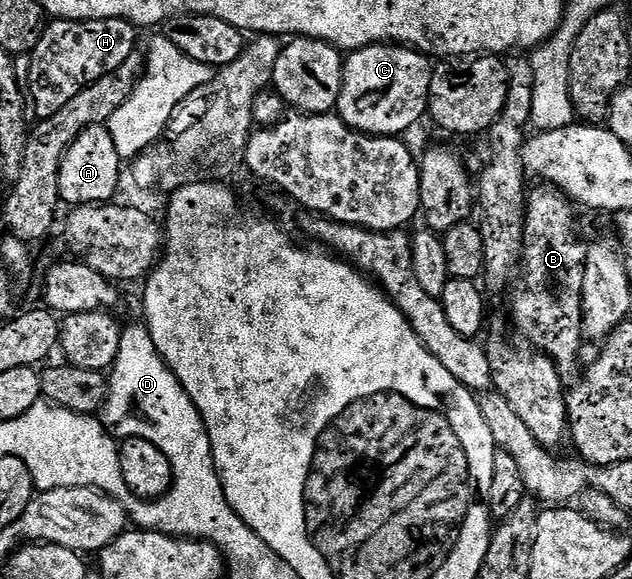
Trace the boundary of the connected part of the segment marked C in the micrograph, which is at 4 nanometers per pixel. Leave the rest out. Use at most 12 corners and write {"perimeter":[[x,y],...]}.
{"perimeter":[[378,43],[344,58],[336,112],[359,133],[405,135],[434,66]]}

